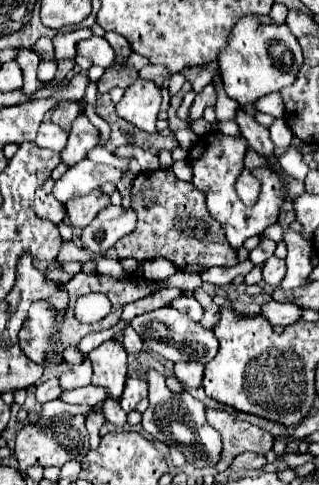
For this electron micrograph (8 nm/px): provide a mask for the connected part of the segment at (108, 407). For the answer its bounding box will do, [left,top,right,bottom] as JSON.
[103,399,127,427]

